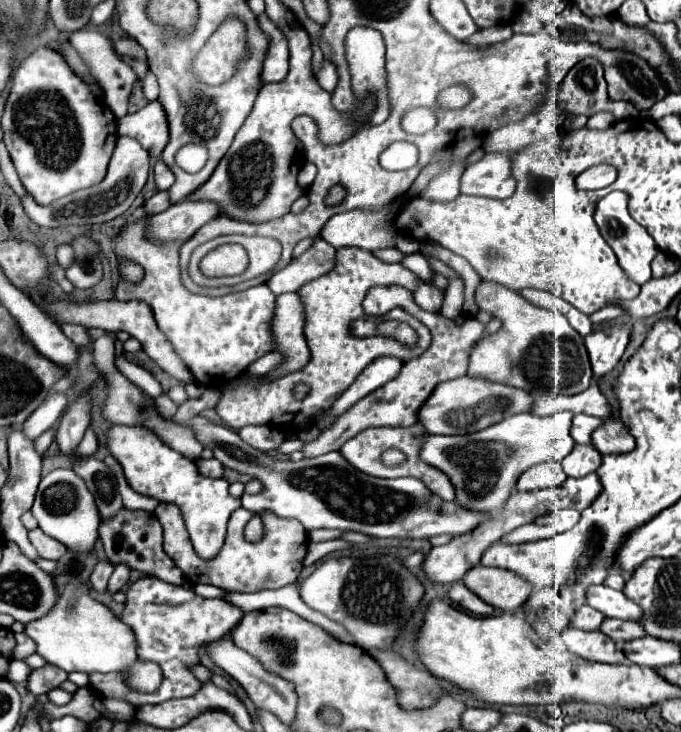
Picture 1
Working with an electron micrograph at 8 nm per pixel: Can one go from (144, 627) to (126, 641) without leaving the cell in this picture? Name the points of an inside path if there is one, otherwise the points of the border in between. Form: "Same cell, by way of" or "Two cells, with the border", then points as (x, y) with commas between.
Two cells, with the border (159, 685), (162, 681), (161, 668), (156, 663), (139, 659), (137, 636), (133, 628), (120, 617)

